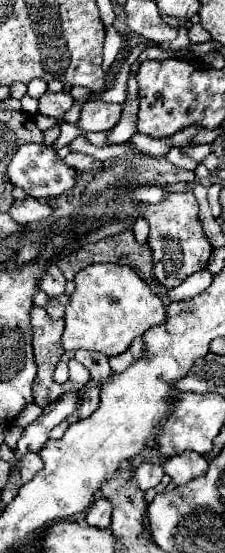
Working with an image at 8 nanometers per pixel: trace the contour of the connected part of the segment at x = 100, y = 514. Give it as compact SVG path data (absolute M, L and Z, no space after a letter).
M101 497L101 499L95 499L93 505L91 505L89 511L87 511L85 521L87 521L91 527L107 529L109 523L111 523L111 505L109 505L103 497Z

